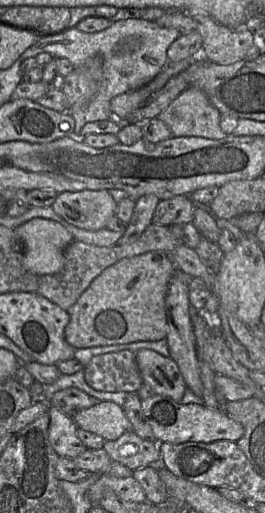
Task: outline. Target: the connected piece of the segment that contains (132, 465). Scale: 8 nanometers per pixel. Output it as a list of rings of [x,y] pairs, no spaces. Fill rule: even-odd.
[[[133,430],[126,431],[117,440],[105,441],[103,449],[113,462],[133,471],[146,466],[161,465],[159,443],[142,439]]]

